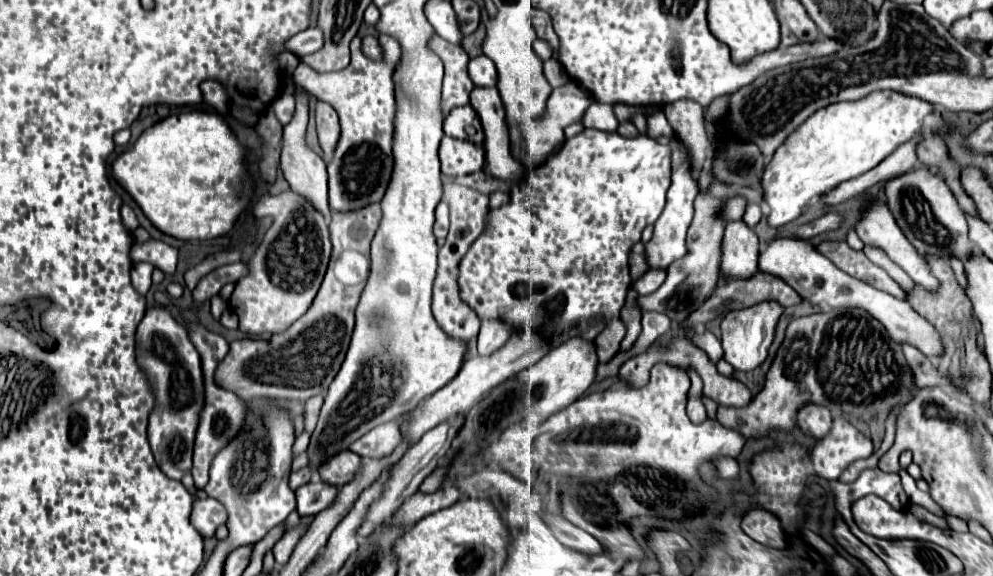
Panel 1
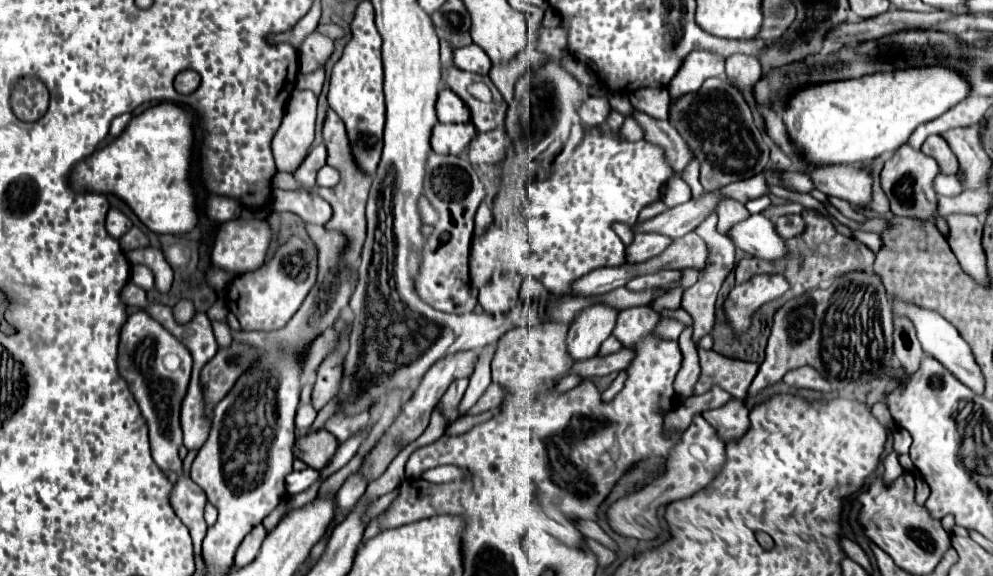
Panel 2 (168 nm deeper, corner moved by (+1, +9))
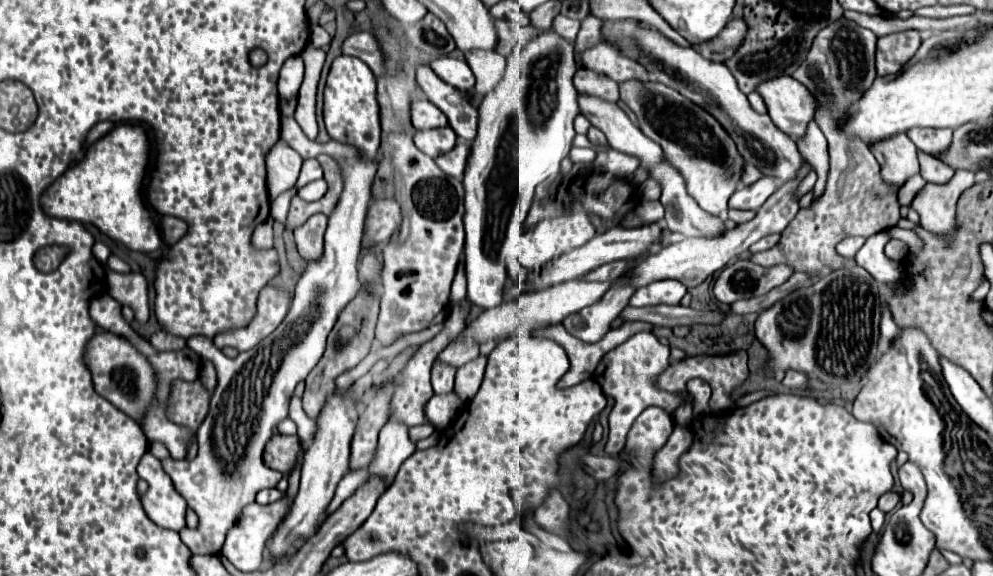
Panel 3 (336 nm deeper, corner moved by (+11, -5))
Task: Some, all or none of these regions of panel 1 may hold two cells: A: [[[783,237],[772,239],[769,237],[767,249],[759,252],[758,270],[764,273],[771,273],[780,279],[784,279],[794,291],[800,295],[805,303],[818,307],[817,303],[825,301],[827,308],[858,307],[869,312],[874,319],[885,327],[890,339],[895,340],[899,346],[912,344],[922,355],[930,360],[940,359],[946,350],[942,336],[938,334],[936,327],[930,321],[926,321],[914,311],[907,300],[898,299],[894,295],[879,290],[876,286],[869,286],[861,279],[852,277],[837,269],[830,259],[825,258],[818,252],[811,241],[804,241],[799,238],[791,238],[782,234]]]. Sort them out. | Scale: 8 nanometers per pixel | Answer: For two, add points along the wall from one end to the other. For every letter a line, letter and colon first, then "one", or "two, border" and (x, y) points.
A: one

